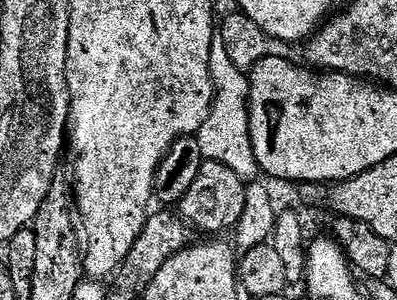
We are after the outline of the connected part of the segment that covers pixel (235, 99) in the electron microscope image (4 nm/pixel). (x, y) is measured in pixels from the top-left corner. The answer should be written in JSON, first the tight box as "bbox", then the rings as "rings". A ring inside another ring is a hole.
{"bbox":[197,39,261,179],"rings":[[[222,39],[215,40],[211,48],[211,77],[215,81],[215,102],[209,119],[205,119],[197,134],[203,156],[232,168],[244,179],[258,178],[261,170],[251,142],[251,82],[248,74],[229,59]]]}

